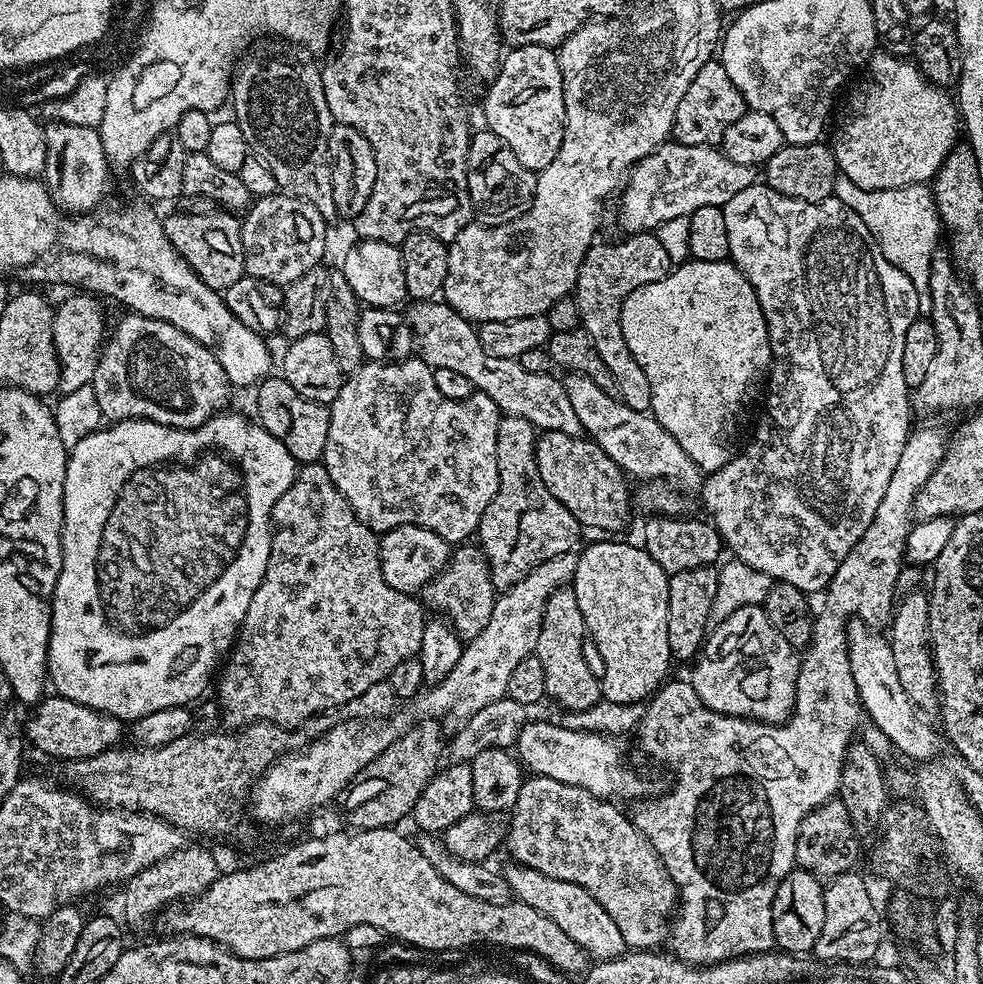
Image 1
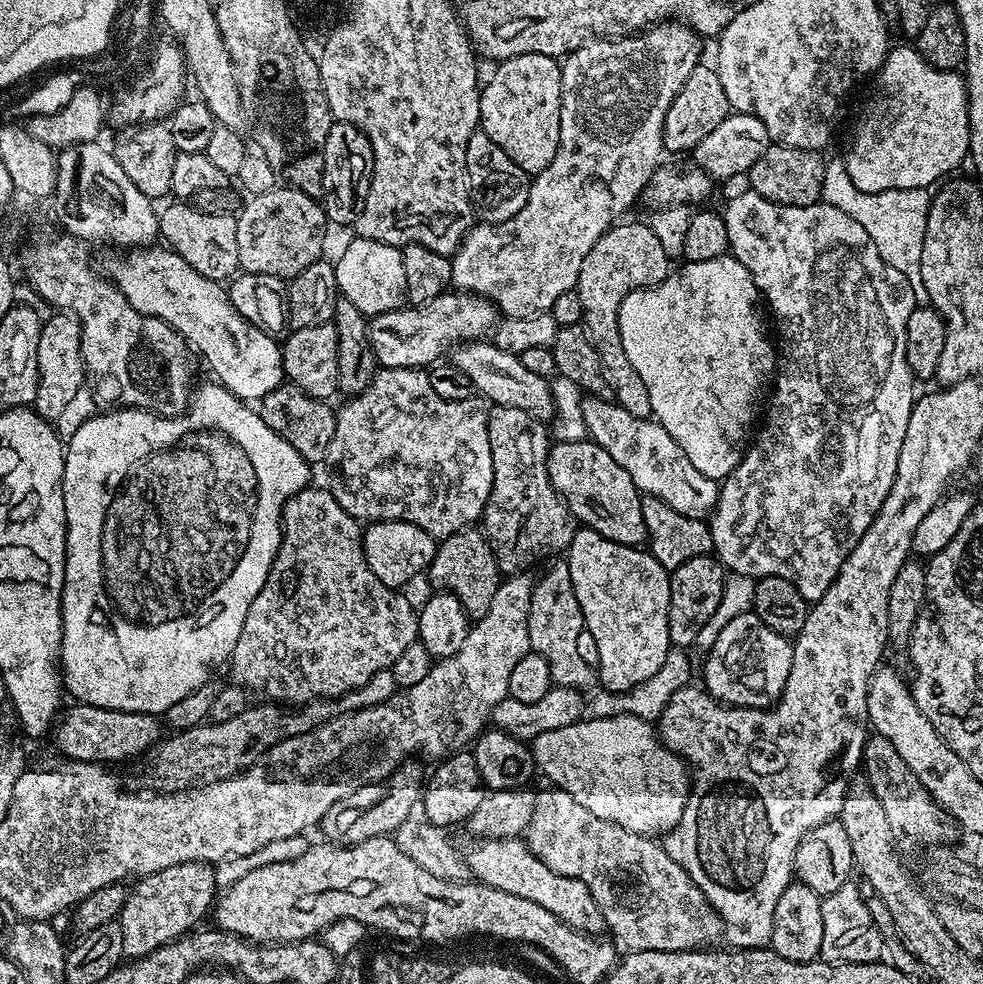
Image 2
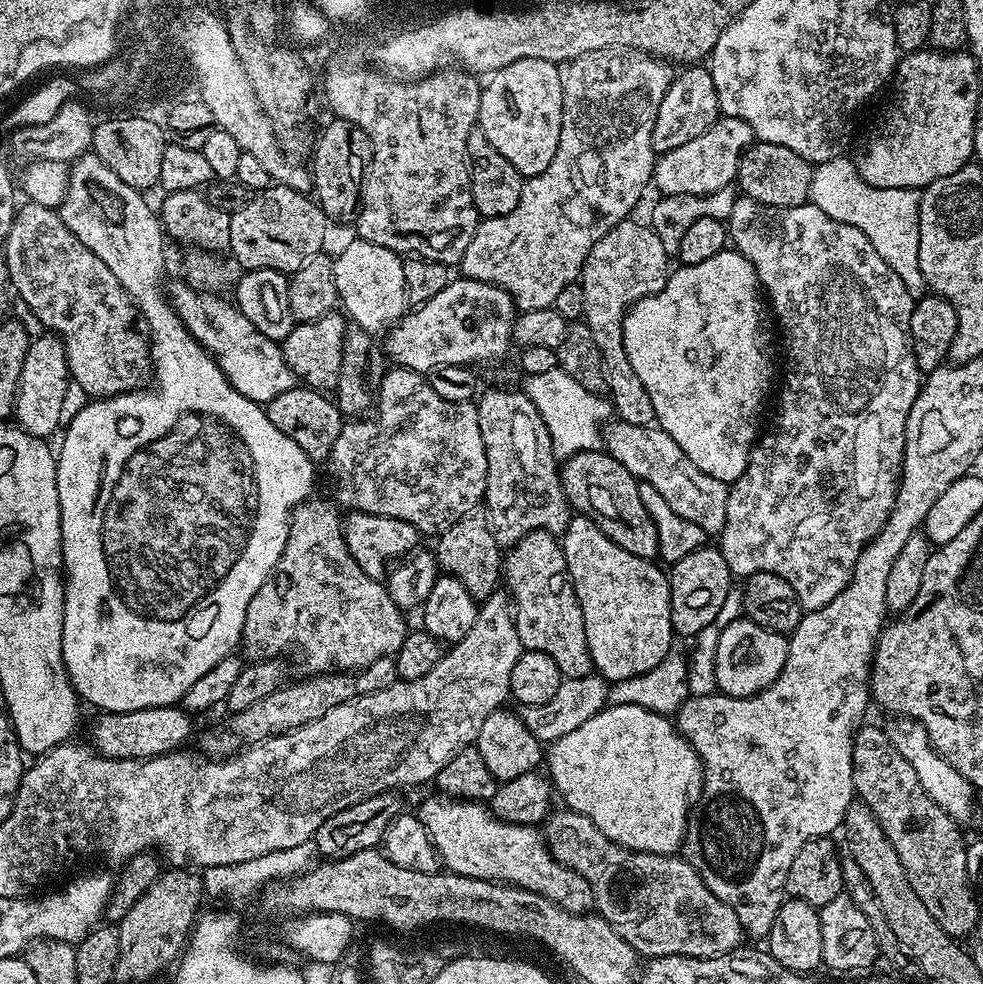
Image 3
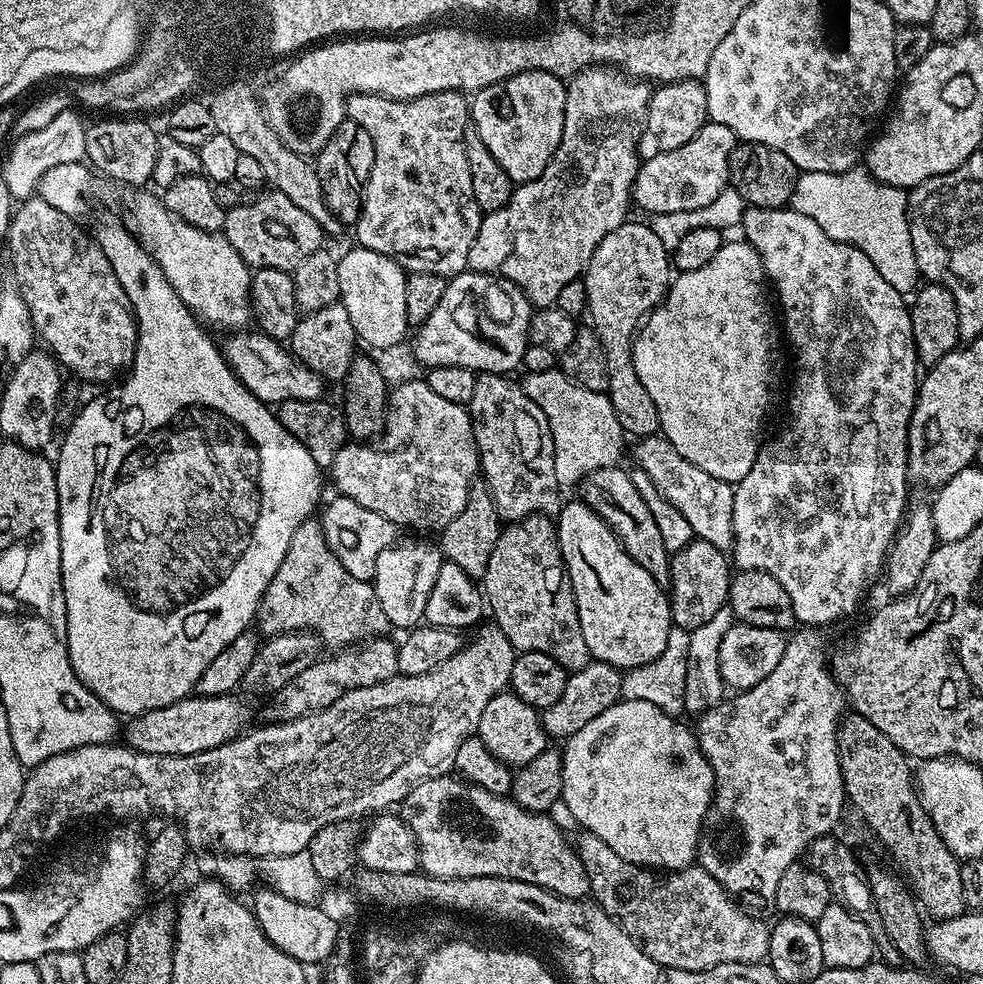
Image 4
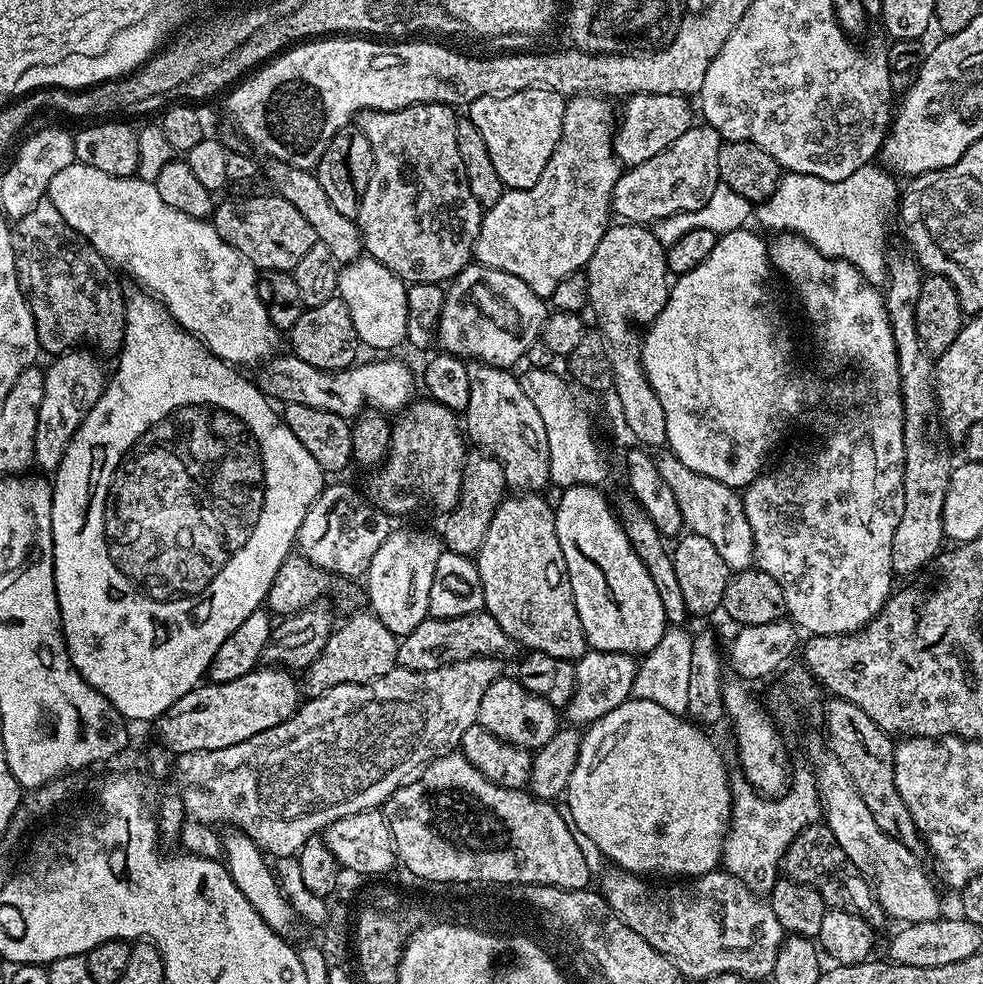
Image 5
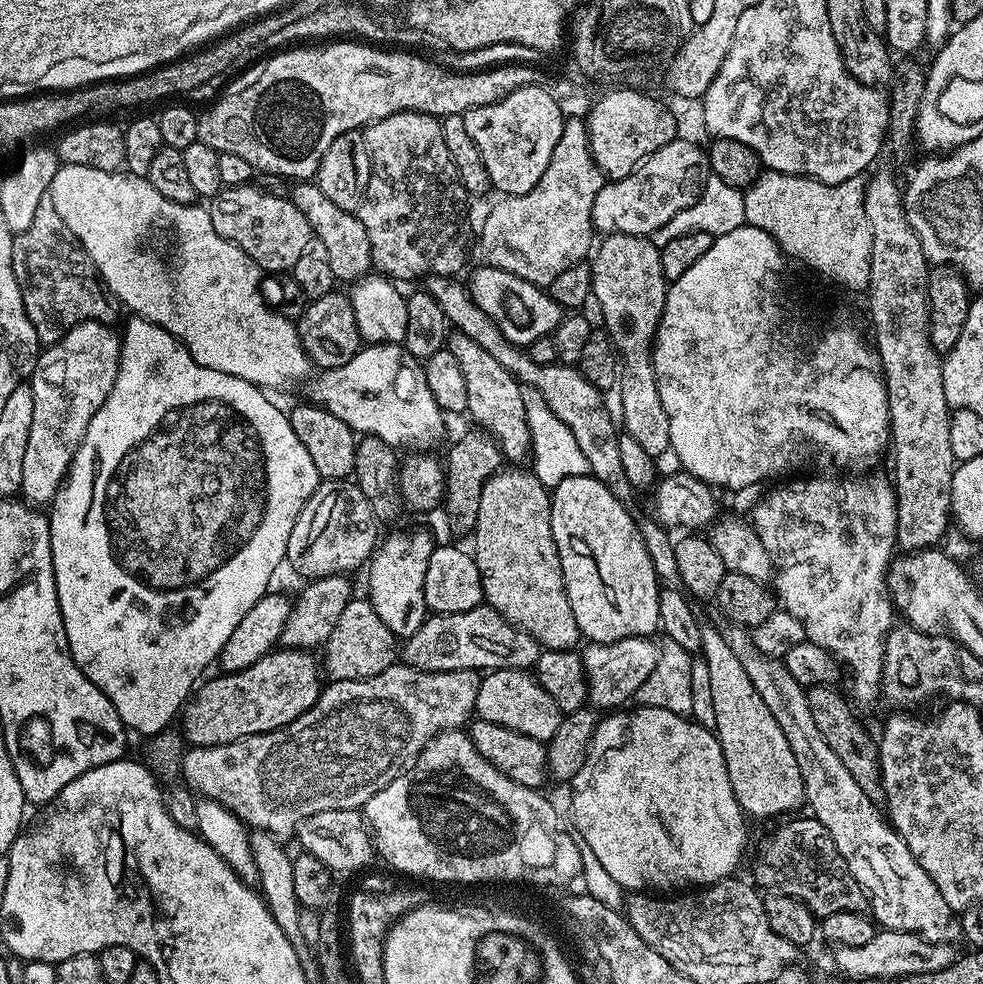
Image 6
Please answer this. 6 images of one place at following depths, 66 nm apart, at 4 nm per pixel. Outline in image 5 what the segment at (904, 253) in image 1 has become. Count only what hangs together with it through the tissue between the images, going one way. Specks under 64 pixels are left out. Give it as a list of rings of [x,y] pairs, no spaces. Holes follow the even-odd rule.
[[[872,162],[866,164],[842,181],[824,181],[801,172],[785,171],[780,177],[777,189],[770,194],[768,200],[755,205],[754,220],[764,228],[773,228],[771,231],[776,234],[794,232],[803,236],[823,256],[850,261],[869,282],[883,281],[890,259],[889,253],[884,253],[884,247],[888,244],[888,215],[891,212],[893,215],[894,205],[898,200],[898,188],[896,192],[897,177],[891,171],[875,166]]]

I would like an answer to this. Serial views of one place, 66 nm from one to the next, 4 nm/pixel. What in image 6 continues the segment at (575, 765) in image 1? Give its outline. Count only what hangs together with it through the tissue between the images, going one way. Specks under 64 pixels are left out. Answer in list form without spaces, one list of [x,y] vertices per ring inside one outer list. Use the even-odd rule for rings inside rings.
[[[636,706],[633,712],[616,710],[599,721],[592,735],[592,741],[586,754],[586,762],[582,762],[582,770],[570,782],[572,788],[572,820],[576,823],[575,831],[594,850],[598,862],[610,873],[610,878],[618,882],[621,888],[640,894],[645,890],[688,890],[693,886],[717,884],[719,880],[729,879],[732,872],[740,864],[744,856],[744,842],[748,838],[748,828],[744,825],[746,815],[736,801],[734,790],[731,788],[730,775],[727,774],[726,758],[723,757],[722,746],[713,729],[701,728],[695,720],[687,715],[671,713],[670,710]]]

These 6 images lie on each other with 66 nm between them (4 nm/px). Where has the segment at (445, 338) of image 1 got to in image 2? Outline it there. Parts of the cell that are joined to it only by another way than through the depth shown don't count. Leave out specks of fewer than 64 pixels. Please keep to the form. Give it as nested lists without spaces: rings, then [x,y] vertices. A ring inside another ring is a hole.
[[[483,339],[457,343],[451,349],[450,362],[458,366],[458,370],[464,371],[470,377],[470,382],[474,382],[476,392],[485,401],[493,400],[493,405],[502,408],[514,406],[518,410],[526,410],[526,414],[541,422],[551,421],[557,415],[551,383],[545,377],[526,370],[517,353],[502,350],[495,342]]]

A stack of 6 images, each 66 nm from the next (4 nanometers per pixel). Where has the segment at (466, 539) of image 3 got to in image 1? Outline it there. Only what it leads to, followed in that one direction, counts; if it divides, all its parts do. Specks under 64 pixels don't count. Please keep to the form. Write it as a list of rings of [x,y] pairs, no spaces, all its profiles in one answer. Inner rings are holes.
[[[464,542],[449,555],[448,566],[422,589],[422,604],[425,609],[433,608],[436,611],[433,613],[447,620],[460,639],[467,642],[482,634],[486,622],[490,622],[497,595],[498,589],[490,578],[490,566],[484,557],[484,549],[475,543]]]

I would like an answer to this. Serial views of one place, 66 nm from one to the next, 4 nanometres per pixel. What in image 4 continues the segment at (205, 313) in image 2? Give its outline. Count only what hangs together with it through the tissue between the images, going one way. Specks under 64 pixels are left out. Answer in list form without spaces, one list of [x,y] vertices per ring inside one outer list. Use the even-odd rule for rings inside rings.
[[[236,330],[225,344],[222,344],[224,360],[235,372],[237,378],[257,396],[263,404],[279,406],[287,400],[319,400],[325,395],[326,382],[314,370],[296,359],[281,341],[272,340],[259,330]]]

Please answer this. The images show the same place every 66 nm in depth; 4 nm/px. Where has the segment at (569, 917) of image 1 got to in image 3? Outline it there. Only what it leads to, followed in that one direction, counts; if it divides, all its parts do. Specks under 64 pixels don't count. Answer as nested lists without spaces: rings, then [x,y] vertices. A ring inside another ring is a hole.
[[[435,795],[421,802],[418,815],[430,834],[439,863],[447,871],[458,876],[525,888],[544,896],[567,912],[588,914],[593,911],[590,882],[552,857],[543,831],[530,824],[511,824],[500,820],[492,815],[487,803]]]

